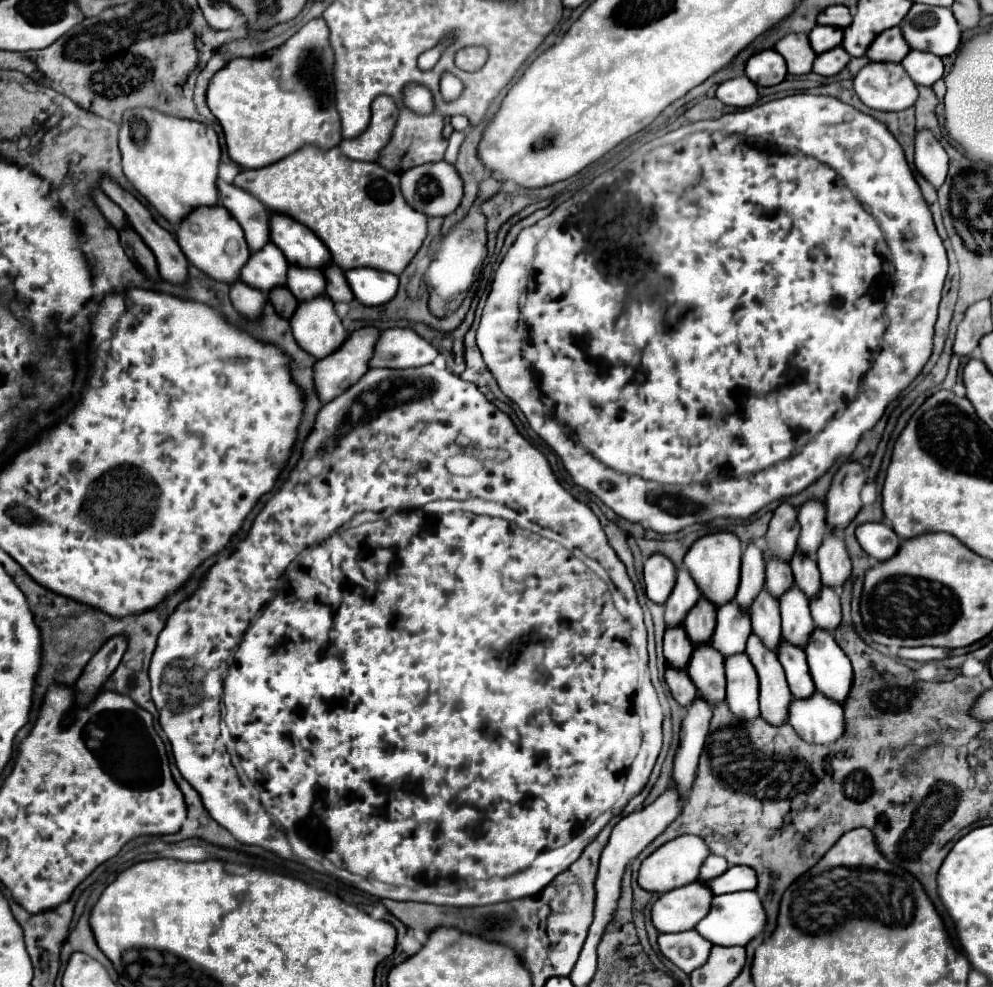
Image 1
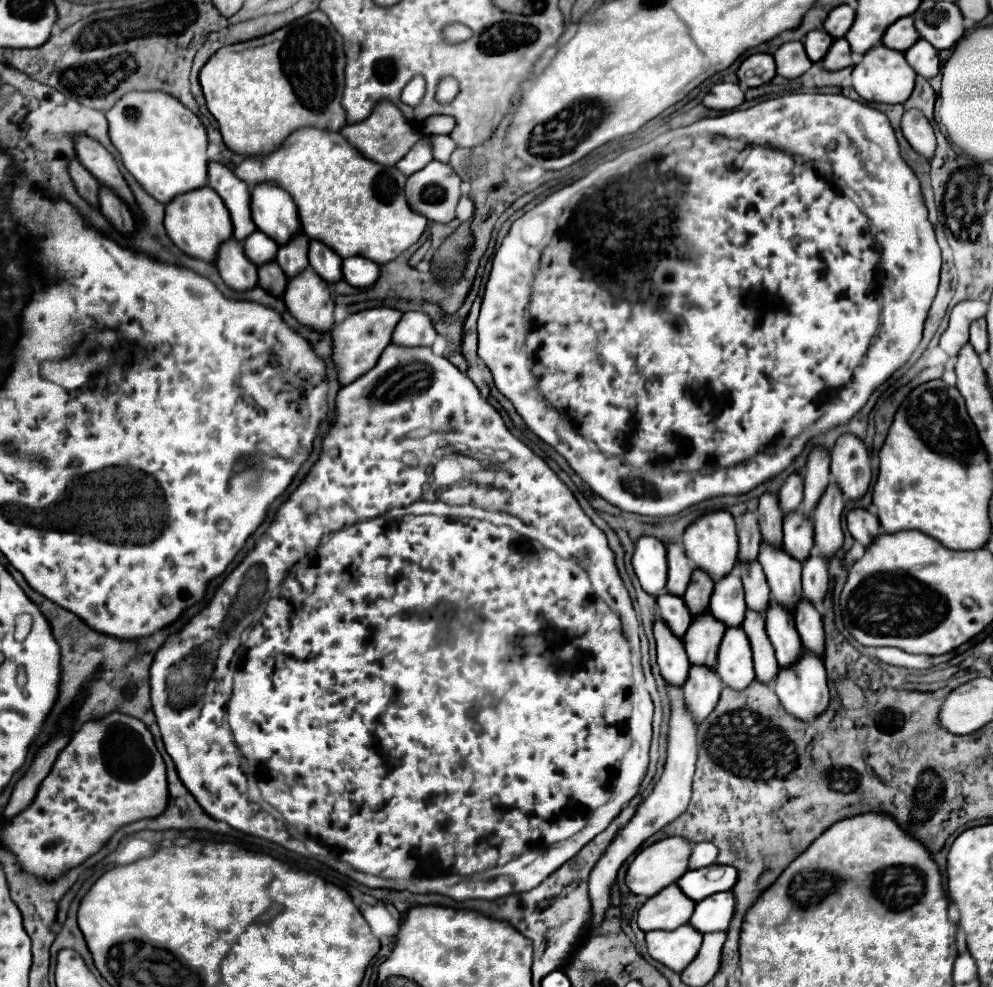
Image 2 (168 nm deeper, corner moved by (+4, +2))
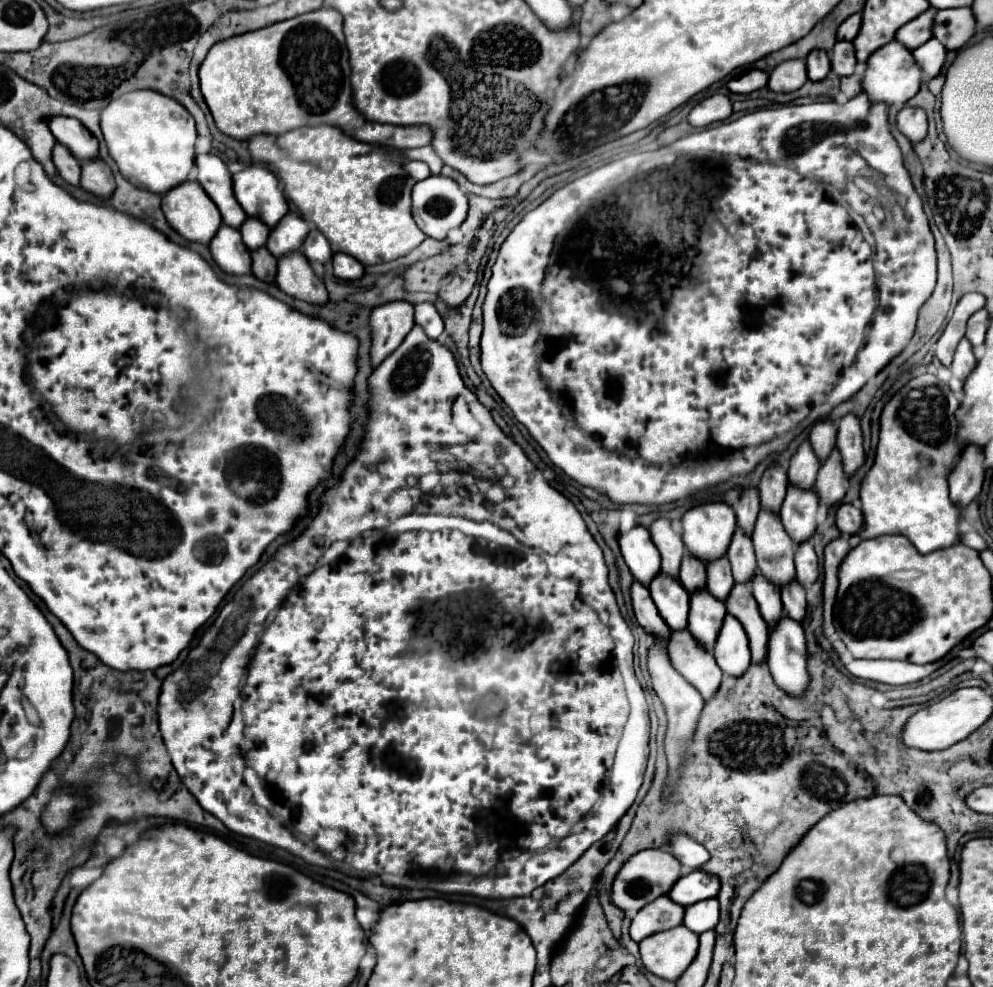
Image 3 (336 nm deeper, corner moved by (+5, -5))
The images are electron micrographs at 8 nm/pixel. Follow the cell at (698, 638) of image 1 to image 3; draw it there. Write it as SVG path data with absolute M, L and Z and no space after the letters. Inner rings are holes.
M685 557L685 563L681 563L681 575L679 575L681 585L689 593L705 589L705 585L707 585L707 571L705 569L707 569L705 563L701 563L699 559Z

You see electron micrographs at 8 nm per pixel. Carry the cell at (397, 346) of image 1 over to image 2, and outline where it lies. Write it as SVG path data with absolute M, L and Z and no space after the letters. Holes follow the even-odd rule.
M404 312L398 322L392 342L400 346L432 346L436 340L436 330L426 312Z

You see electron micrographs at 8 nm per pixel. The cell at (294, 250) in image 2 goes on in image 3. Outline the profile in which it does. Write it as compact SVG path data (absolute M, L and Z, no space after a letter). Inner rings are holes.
M289 213L285 219L281 219L279 227L275 227L269 235L269 253L277 259L281 259L287 253L295 253L301 249L305 237L309 233L309 223L301 219L295 213Z

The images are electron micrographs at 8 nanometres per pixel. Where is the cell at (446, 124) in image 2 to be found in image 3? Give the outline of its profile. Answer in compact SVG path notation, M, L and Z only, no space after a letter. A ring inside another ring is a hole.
M321 7L319 11L305 13L285 23L275 23L261 31L251 31L249 35L239 35L237 39L227 39L211 47L209 55L199 67L201 93L213 115L213 121L221 133L237 141L249 141L257 135L283 135L297 127L315 127L315 125L333 125L345 135L375 143L389 145L397 149L423 147L431 145L433 131L427 125L415 127L397 127L397 125L377 125L359 115L351 103L351 85L349 85L349 63L347 47L343 37L343 19L337 11Z

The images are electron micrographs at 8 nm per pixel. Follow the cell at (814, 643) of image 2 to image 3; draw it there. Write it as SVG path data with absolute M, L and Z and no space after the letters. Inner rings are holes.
M791 583L789 587L781 589L781 599L783 599L783 609L787 611L787 615L801 623L807 613L805 589L799 583Z

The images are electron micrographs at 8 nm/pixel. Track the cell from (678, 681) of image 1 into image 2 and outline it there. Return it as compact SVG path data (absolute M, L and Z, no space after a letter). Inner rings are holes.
M658 614L654 618L654 638L656 638L656 652L658 652L658 666L664 676L674 686L682 686L688 678L690 662L686 660L686 650L682 640L674 640L670 636L670 628L658 620Z

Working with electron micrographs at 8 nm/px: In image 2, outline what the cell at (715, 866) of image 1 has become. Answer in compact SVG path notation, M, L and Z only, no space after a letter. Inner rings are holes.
M696 842L692 846L692 854L690 854L690 868L704 868L716 862L718 856L718 848L712 842Z

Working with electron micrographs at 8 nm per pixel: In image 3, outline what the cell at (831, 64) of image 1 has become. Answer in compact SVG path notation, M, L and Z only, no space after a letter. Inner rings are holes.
M837 41L831 51L831 71L839 77L855 73L855 49L851 41Z

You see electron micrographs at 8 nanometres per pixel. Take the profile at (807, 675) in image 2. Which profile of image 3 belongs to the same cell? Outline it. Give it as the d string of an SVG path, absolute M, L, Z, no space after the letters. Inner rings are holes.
M785 617L769 633L767 665L781 691L793 699L805 697L811 677L807 671L807 639L801 623Z

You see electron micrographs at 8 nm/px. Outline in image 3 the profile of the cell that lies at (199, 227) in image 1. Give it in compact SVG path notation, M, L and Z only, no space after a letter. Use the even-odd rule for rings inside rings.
M197 181L181 183L181 187L163 195L161 207L167 223L191 243L209 245L223 223L217 205Z

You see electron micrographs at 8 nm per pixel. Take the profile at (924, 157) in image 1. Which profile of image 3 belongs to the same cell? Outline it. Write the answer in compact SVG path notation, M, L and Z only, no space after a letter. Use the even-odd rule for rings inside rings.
M905 107L897 115L897 127L911 143L919 143L927 137L927 115L923 109Z

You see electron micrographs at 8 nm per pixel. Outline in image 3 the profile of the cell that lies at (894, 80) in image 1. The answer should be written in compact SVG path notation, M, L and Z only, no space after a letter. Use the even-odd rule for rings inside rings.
M891 41L885 47L877 49L867 59L867 69L861 81L861 91L869 97L871 103L901 105L901 103L907 103L919 91L919 85L921 85L921 69L917 67L913 55L901 43Z

